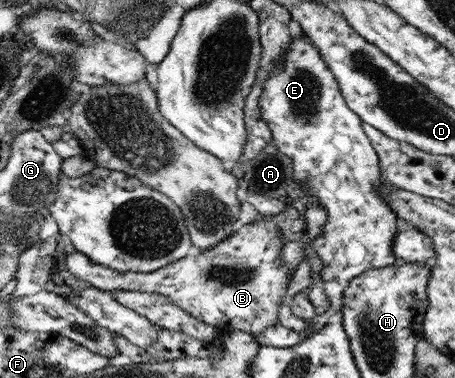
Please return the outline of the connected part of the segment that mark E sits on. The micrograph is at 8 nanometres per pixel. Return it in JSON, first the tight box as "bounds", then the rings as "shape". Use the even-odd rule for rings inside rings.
{"bounds":[259,33,403,339],"shape":[[[305,33],[301,38],[291,41],[285,59],[276,66],[276,70],[264,80],[264,89],[259,99],[261,116],[270,128],[278,151],[291,159],[296,182],[309,185],[311,196],[316,196],[323,205],[322,208],[327,211],[326,224],[311,245],[322,261],[322,289],[330,301],[330,308],[322,315],[310,319],[311,325],[305,331],[298,331],[306,339],[311,333],[324,329],[328,318],[342,308],[344,289],[351,279],[370,269],[382,269],[400,263],[394,256],[394,239],[403,222],[379,195],[382,183],[379,180],[379,154],[363,130],[363,121],[346,105],[334,74],[328,70],[319,51]]]}

